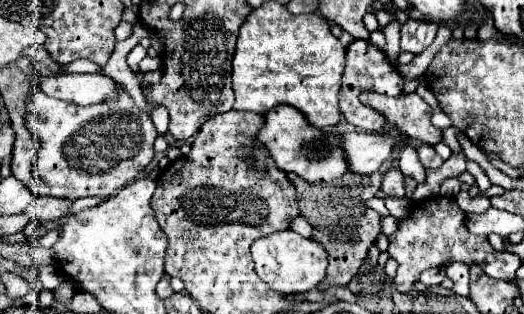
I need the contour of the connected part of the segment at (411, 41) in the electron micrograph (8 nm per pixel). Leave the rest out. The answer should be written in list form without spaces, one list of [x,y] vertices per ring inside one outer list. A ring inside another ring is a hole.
[[[408,19],[402,25],[402,39],[400,39],[400,47],[404,51],[410,51],[414,55],[422,53],[428,45],[432,45],[434,37],[438,31],[438,23],[434,21],[424,21],[424,19]]]

